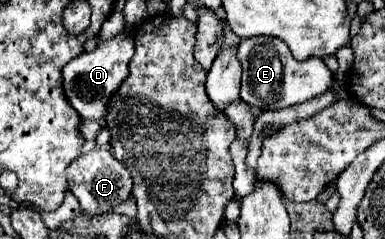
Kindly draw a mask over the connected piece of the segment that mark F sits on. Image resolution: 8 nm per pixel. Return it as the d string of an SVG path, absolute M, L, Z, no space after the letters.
M96 148L88 154L82 154L68 166L66 172L68 172L68 188L78 198L82 212L88 216L100 216L100 214L114 212L114 208L118 204L122 204L130 198L130 192L132 192L130 172L122 162L118 162L112 156L110 150Z

